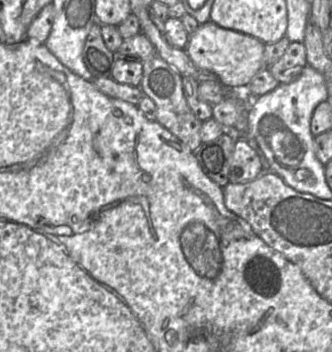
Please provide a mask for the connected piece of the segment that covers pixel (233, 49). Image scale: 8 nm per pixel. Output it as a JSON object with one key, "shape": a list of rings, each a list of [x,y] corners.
{"shape":[[[209,20],[190,34],[185,51],[196,67],[213,73],[222,85],[232,91],[244,91],[255,75],[266,67],[265,46],[251,35],[222,28]]]}

